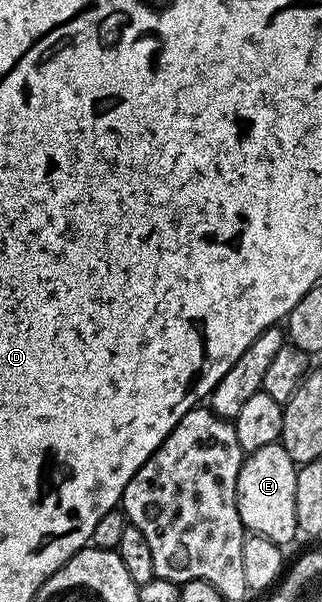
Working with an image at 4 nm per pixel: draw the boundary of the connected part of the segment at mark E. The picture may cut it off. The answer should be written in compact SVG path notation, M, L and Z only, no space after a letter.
M281 442L262 445L262 449L245 454L236 490L238 517L242 517L245 532L261 535L281 545L288 545L298 535L294 513L297 470L298 464L292 460L290 453L286 453Z

